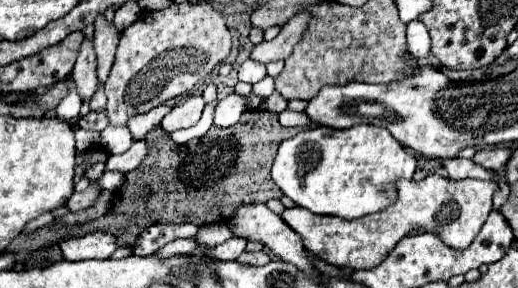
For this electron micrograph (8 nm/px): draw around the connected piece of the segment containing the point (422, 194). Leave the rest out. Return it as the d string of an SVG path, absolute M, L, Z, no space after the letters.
M427 175L423 181L399 181L399 197L391 207L353 221L335 219L331 215L311 215L301 207L285 209L281 217L303 237L305 249L323 261L349 269L373 269L391 253L399 235L427 231L439 235L439 239L453 249L469 247L491 213L491 199L497 189L499 185L495 181L453 181L439 175Z

